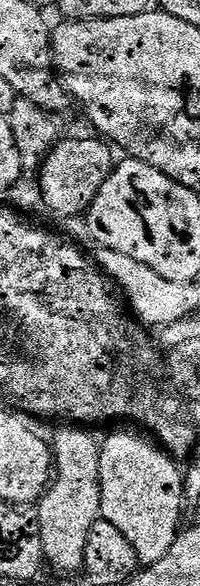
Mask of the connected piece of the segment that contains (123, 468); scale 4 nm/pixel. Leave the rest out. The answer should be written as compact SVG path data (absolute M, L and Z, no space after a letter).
M113 432L106 440L100 441L100 519L111 522L111 526L115 526L115 530L127 538L141 566L159 562L159 558L163 558L177 541L182 527L182 469L177 469L178 461L168 451L153 444L129 432Z

